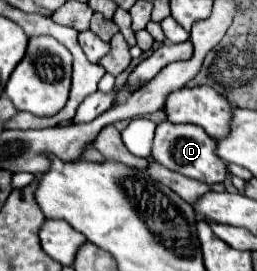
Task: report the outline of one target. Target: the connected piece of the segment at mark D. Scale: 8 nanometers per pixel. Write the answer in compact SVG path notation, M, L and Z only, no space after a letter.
M161 121L155 129L151 157L163 167L211 187L215 183L225 181L227 177L227 165L223 159L219 159L219 155L215 155L215 147L217 143L197 125L175 125L175 123L171 125L169 121Z

